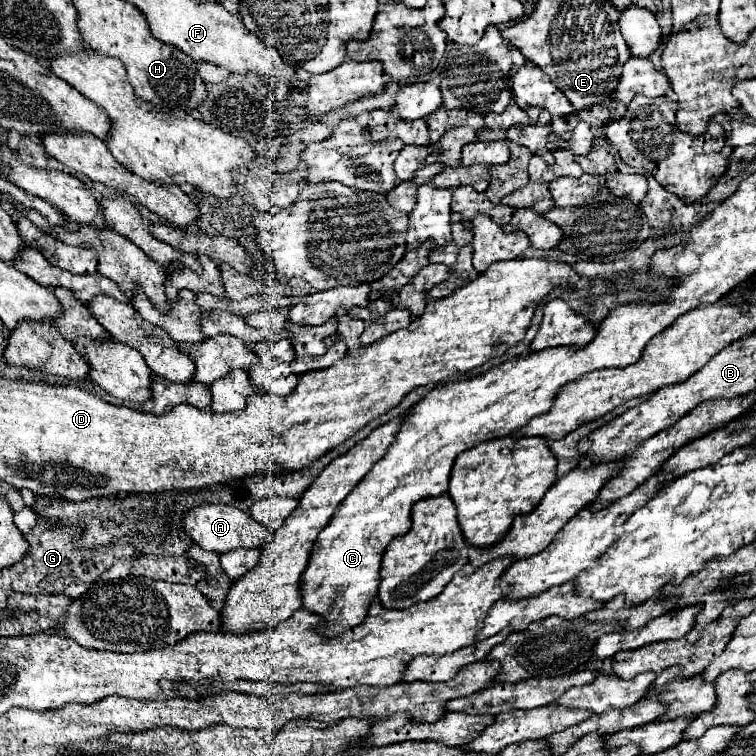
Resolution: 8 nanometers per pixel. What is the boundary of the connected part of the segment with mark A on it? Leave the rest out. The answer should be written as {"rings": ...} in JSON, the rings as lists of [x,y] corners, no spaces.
{"rings":[[[200,505],[184,517],[186,533],[202,547],[214,553],[228,553],[232,549],[262,549],[270,541],[270,531],[258,525],[248,513],[228,505]]]}

